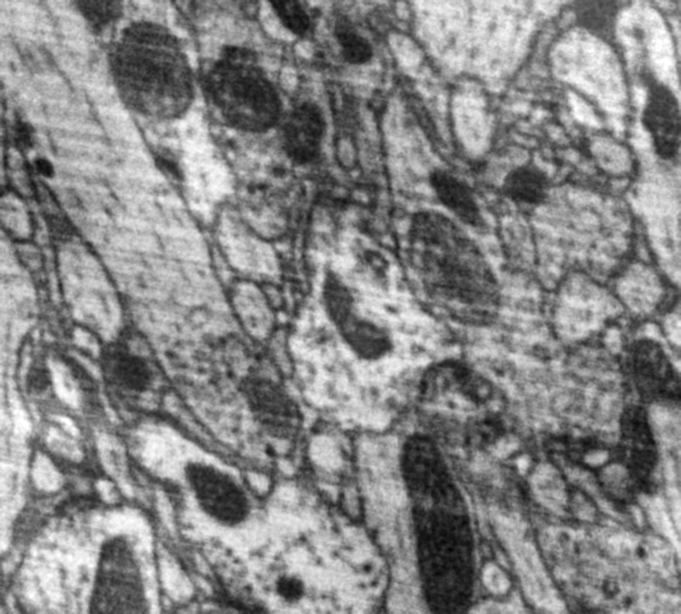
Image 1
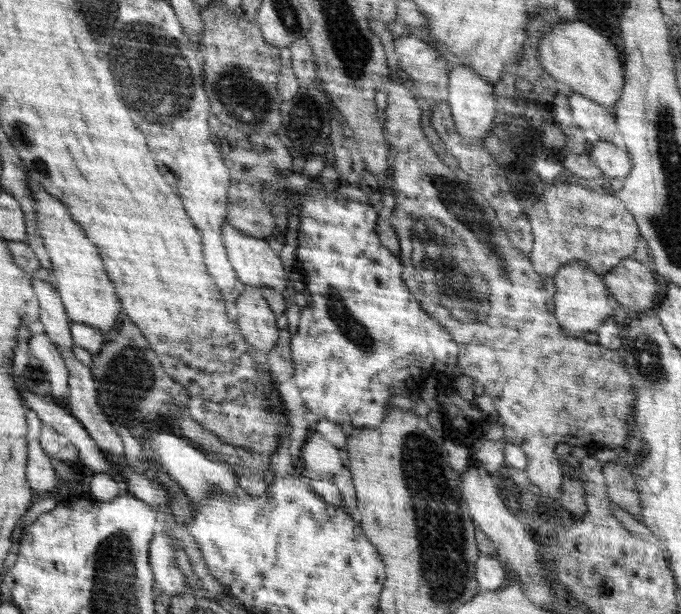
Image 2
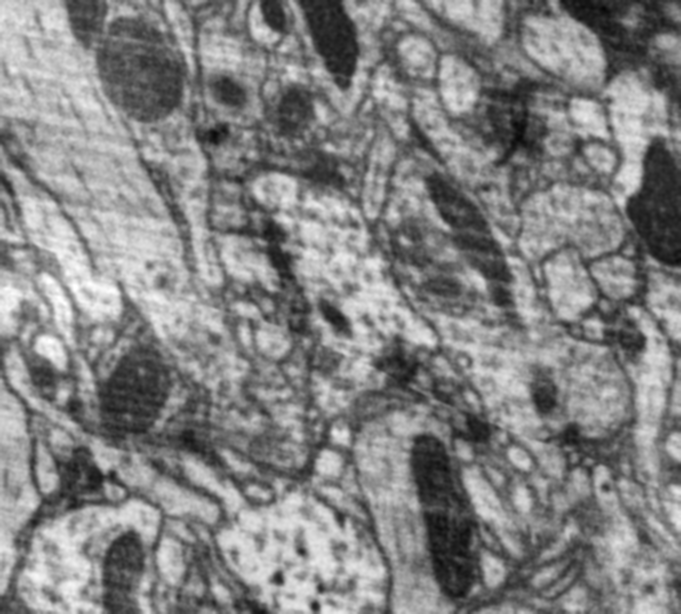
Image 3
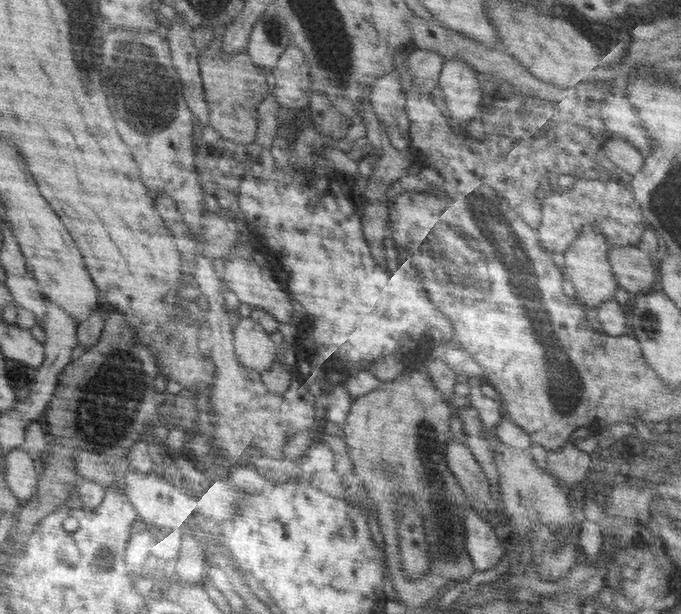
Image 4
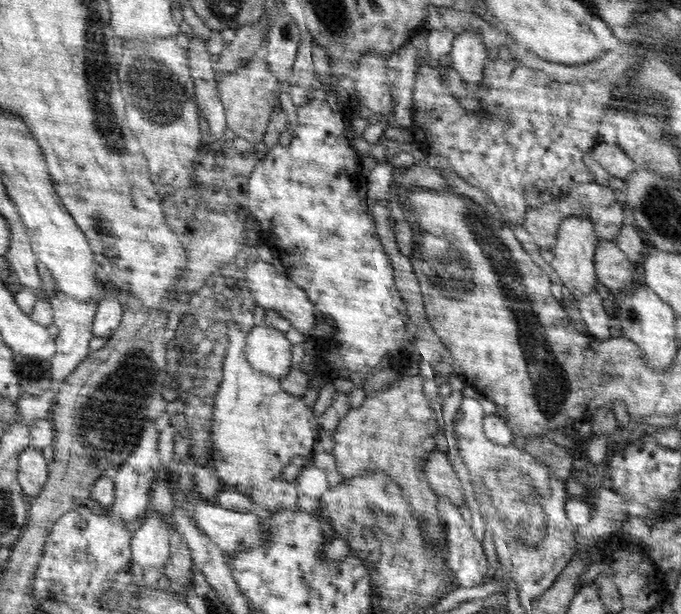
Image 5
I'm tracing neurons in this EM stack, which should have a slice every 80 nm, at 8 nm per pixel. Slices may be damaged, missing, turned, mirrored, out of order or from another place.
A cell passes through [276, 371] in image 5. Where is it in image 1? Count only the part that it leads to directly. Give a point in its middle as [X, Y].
[253, 310]

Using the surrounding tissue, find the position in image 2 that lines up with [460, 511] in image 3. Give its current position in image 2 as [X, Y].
[448, 506]

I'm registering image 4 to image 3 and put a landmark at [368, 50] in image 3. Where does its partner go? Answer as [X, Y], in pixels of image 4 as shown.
[370, 66]

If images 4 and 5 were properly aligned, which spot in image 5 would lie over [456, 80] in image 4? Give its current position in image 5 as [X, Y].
[463, 60]

